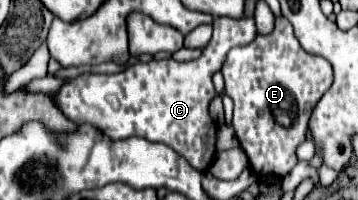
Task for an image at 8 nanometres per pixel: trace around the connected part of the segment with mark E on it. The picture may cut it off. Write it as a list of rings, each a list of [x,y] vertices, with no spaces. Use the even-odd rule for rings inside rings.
[[[278,16],[270,34],[256,34],[252,44],[228,52],[222,74],[226,94],[234,100],[232,126],[254,172],[262,178],[286,176],[296,166],[296,146],[306,140],[312,108],[332,84],[332,66],[324,58],[308,54],[296,40],[292,24]]]

